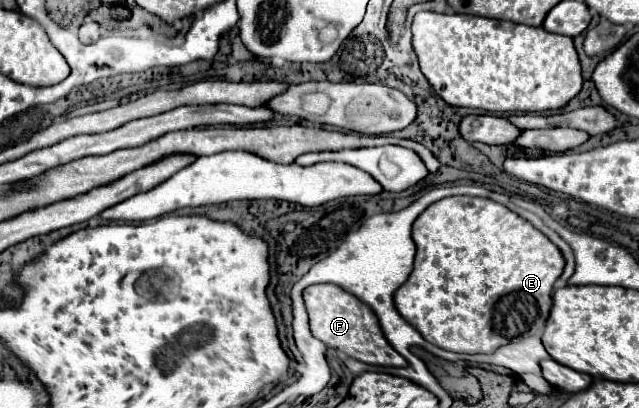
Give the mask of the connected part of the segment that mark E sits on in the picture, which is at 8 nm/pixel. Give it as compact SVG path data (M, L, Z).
M450 196L428 206L412 226L416 244L414 270L396 290L394 302L400 316L412 324L424 340L442 350L464 354L490 354L512 338L538 330L552 308L552 286L564 270L560 250L528 220L488 198Z

